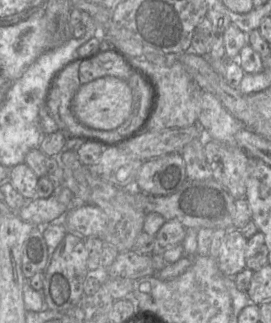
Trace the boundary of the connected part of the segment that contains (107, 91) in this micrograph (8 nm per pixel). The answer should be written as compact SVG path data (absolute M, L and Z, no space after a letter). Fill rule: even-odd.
M106 76L80 86L72 100L72 112L87 127L113 130L129 117L132 103L127 82Z

